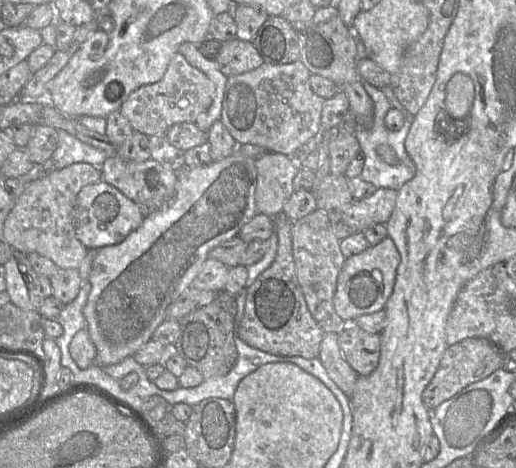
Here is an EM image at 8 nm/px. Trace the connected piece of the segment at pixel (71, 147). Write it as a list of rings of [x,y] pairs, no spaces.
[[[58,129],[58,145],[50,160],[52,170],[74,163],[88,163],[101,169],[108,156],[105,151],[83,143],[63,129]]]

